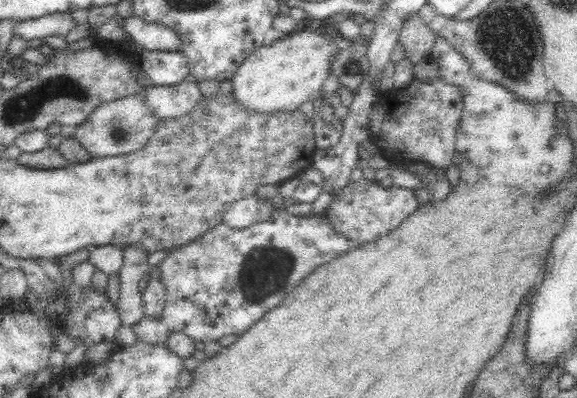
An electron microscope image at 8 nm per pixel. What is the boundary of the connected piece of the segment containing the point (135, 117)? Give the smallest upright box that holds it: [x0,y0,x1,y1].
[69,94,159,159]

